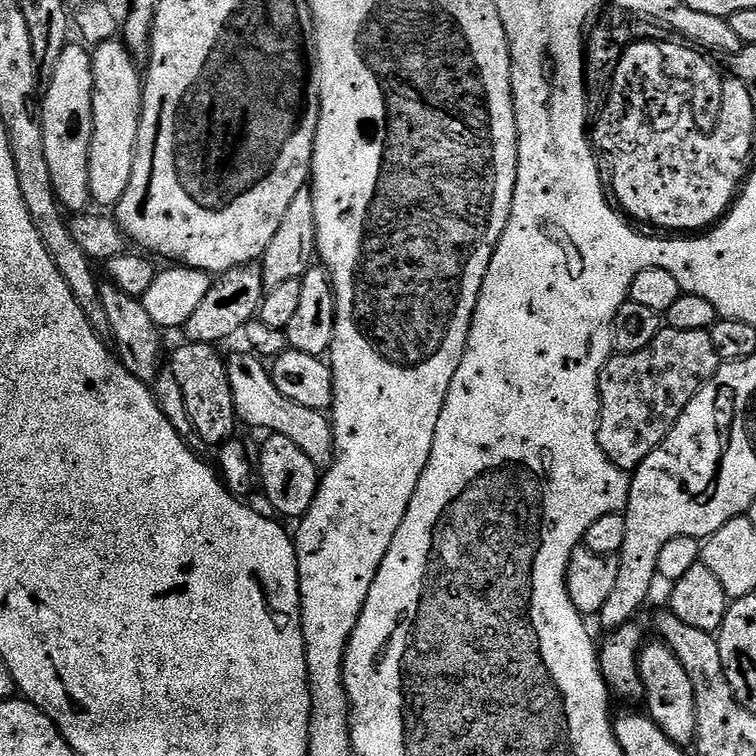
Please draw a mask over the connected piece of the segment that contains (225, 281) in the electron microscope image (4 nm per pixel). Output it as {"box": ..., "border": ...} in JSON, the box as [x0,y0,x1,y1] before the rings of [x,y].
{"box":[182,263,264,345],"border":[[[259,263],[243,264],[241,268],[231,268],[229,272],[221,272],[215,277],[210,294],[202,298],[198,310],[190,314],[182,332],[194,344],[223,345],[223,340],[239,333],[250,321],[257,319],[260,304],[264,300],[264,269]]]}

